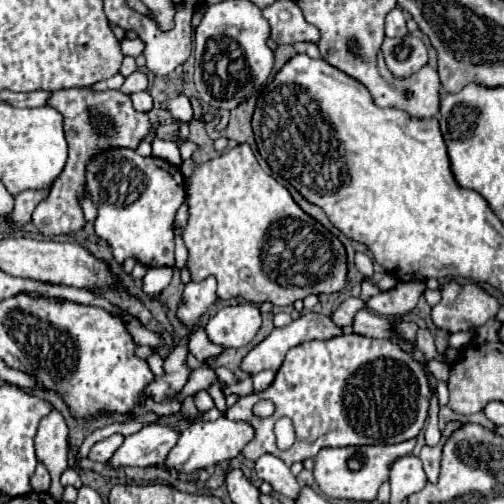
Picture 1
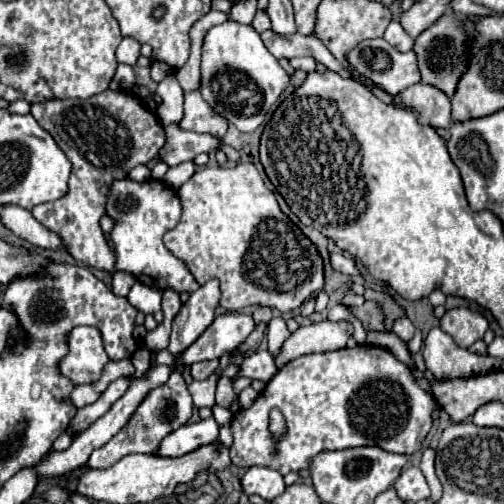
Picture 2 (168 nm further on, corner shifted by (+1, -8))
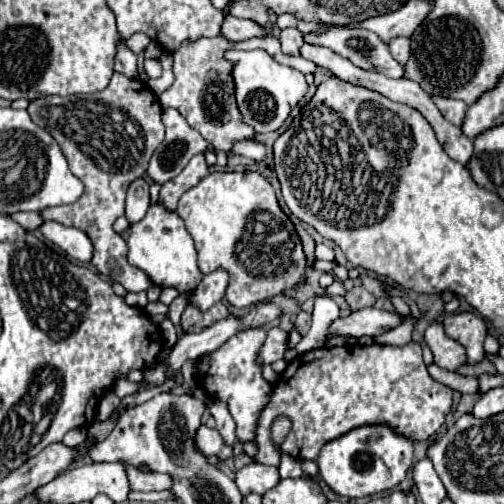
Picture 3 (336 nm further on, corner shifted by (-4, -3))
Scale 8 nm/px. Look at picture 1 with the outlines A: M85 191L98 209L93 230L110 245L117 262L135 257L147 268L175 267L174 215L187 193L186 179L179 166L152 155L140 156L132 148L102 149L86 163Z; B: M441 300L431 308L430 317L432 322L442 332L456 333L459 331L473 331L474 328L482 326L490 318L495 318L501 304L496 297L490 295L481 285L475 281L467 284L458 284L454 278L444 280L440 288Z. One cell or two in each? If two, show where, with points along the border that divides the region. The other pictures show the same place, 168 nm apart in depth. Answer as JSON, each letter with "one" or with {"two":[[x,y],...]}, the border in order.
{"A":"one","B":"one"}

